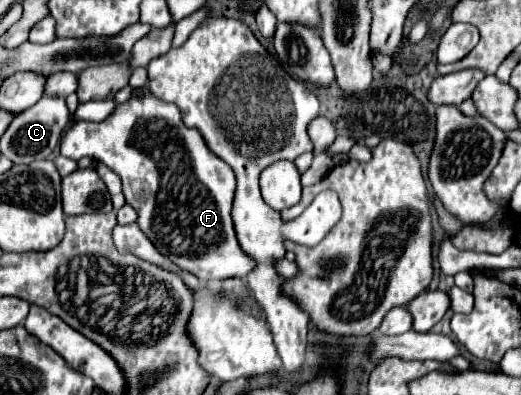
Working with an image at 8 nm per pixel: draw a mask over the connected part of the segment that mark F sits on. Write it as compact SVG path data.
M147 86L141 90L141 94L133 94L127 102L119 104L103 122L73 122L61 140L59 154L71 160L85 156L109 166L123 182L127 204L141 216L137 220L139 228L157 246L157 250L181 270L195 274L203 282L219 282L235 276L245 278L255 262L239 248L231 222L229 198L233 198L235 192L233 170L223 160L215 158L211 150L207 150L199 130L183 124L175 104L155 98Z

